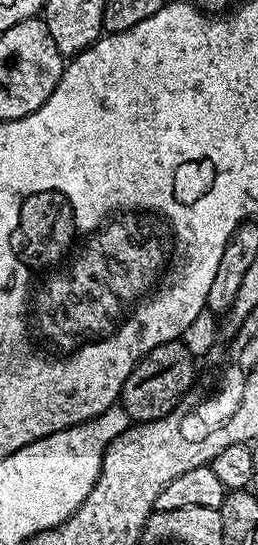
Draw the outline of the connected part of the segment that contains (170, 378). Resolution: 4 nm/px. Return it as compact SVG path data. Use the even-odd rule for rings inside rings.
M181 339L168 341L144 354L121 388L119 404L127 411L130 422L154 421L169 414L177 402L194 388L193 363L195 357Z

